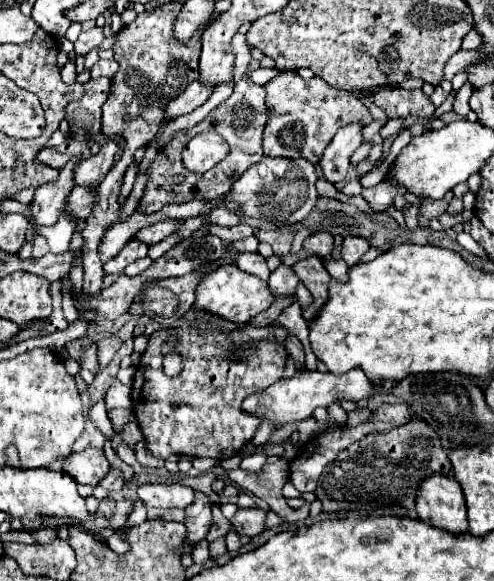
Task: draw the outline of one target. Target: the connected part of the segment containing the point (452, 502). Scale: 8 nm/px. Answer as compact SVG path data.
M438 473L426 479L416 497L416 513L420 521L440 527L452 535L468 531L462 489L454 477Z

